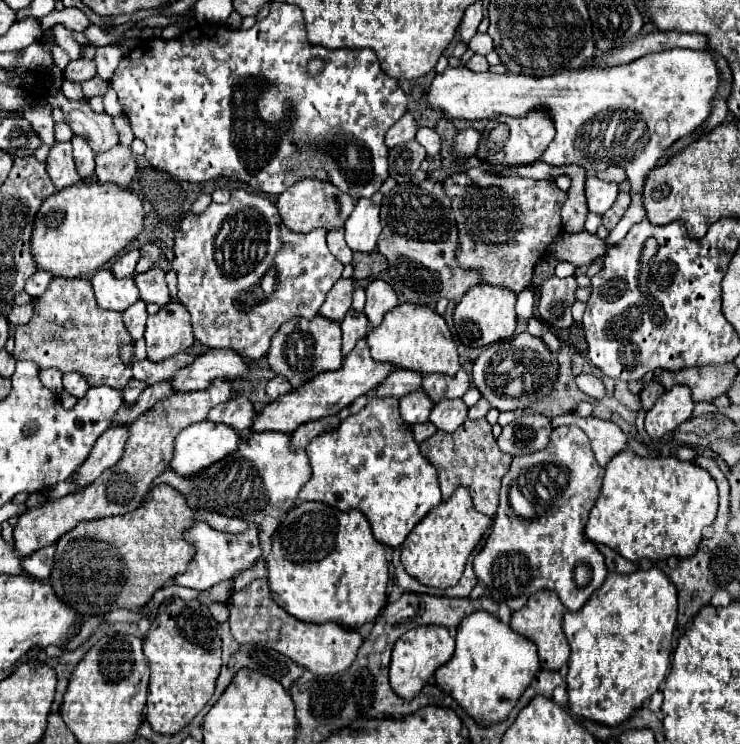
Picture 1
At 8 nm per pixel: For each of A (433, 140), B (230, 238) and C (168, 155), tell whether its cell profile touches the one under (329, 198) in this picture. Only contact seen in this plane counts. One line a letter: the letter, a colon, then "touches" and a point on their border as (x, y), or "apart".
A: apart
B: touches (291, 229)
C: touches (320, 180)

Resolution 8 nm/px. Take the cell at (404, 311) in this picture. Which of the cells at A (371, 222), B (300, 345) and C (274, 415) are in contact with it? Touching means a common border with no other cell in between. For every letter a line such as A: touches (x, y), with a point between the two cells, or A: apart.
A: apart
B: apart
C: touches (374, 359)

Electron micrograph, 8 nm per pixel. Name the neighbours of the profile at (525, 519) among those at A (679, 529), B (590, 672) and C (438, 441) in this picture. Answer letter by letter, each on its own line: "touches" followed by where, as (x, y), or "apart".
A: touches (591, 510)
B: touches (590, 597)
C: touches (499, 486)

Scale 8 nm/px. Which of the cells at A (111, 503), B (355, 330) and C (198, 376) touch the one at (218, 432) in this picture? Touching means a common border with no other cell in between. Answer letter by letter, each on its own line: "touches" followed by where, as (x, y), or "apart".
A: touches (176, 435)
B: apart
C: apart

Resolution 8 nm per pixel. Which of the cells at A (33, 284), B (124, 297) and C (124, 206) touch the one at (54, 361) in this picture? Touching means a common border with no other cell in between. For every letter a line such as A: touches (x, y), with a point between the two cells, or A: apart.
A: touches (45, 289)
B: touches (97, 302)
C: touches (68, 277)

